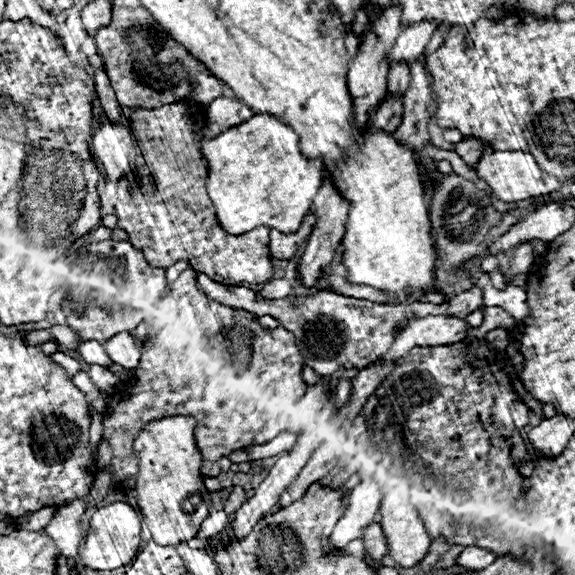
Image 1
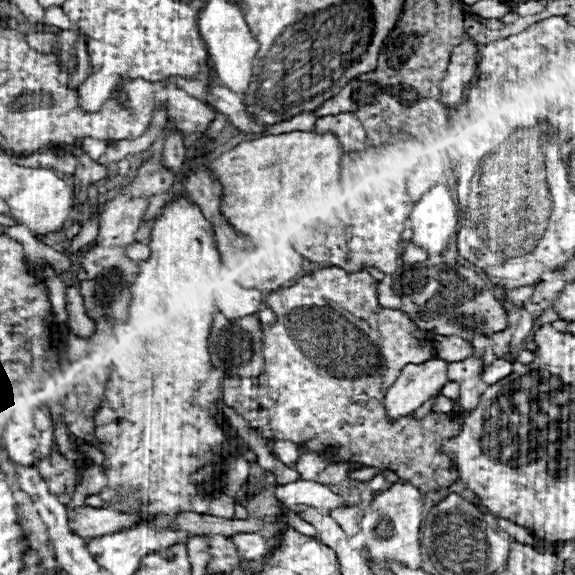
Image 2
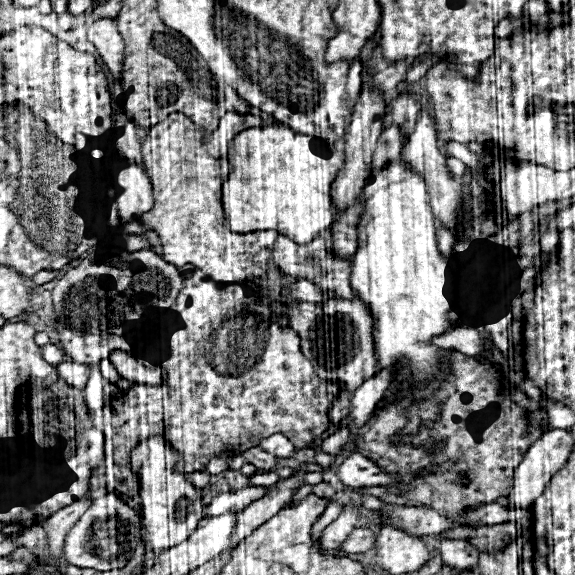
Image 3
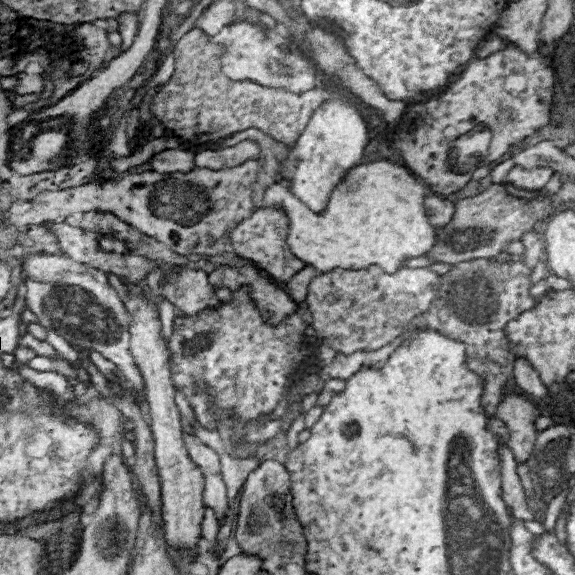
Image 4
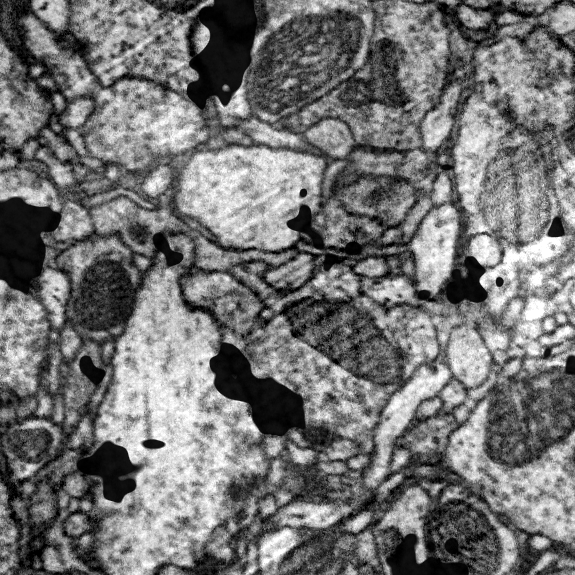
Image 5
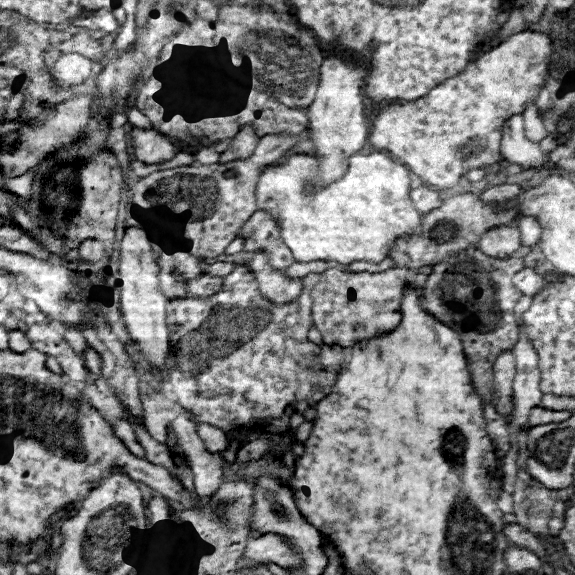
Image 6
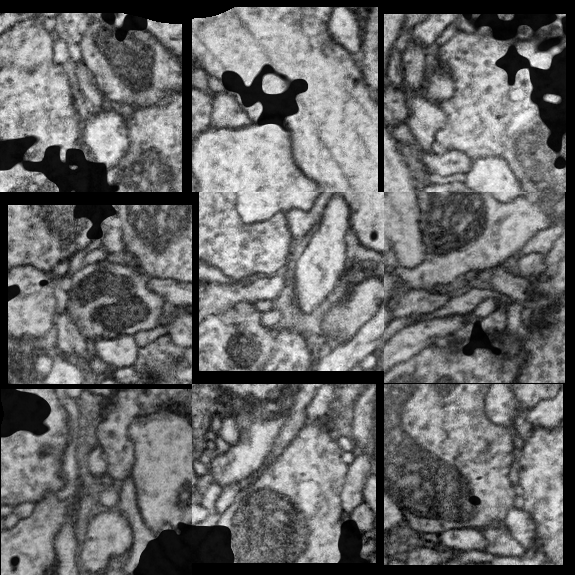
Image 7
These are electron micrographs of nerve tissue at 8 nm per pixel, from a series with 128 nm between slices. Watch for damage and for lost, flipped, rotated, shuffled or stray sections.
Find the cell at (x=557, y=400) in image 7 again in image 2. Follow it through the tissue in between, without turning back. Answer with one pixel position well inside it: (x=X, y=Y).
(x=70, y=551)

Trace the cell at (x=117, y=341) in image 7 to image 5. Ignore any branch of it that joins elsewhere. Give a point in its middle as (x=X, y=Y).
(x=428, y=380)

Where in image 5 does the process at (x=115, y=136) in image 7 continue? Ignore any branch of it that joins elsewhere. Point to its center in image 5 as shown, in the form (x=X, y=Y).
(x=434, y=245)

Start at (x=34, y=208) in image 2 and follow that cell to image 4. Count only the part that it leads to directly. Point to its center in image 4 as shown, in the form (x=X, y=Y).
(x=574, y=251)

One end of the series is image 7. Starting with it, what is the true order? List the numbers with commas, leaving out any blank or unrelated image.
7, 1, 3, 2, 5, 6, 4

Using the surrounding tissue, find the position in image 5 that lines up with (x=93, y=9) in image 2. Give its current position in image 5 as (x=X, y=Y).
(x=86, y=13)

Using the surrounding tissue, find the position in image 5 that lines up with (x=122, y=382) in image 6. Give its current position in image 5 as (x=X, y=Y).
(x=452, y=382)

